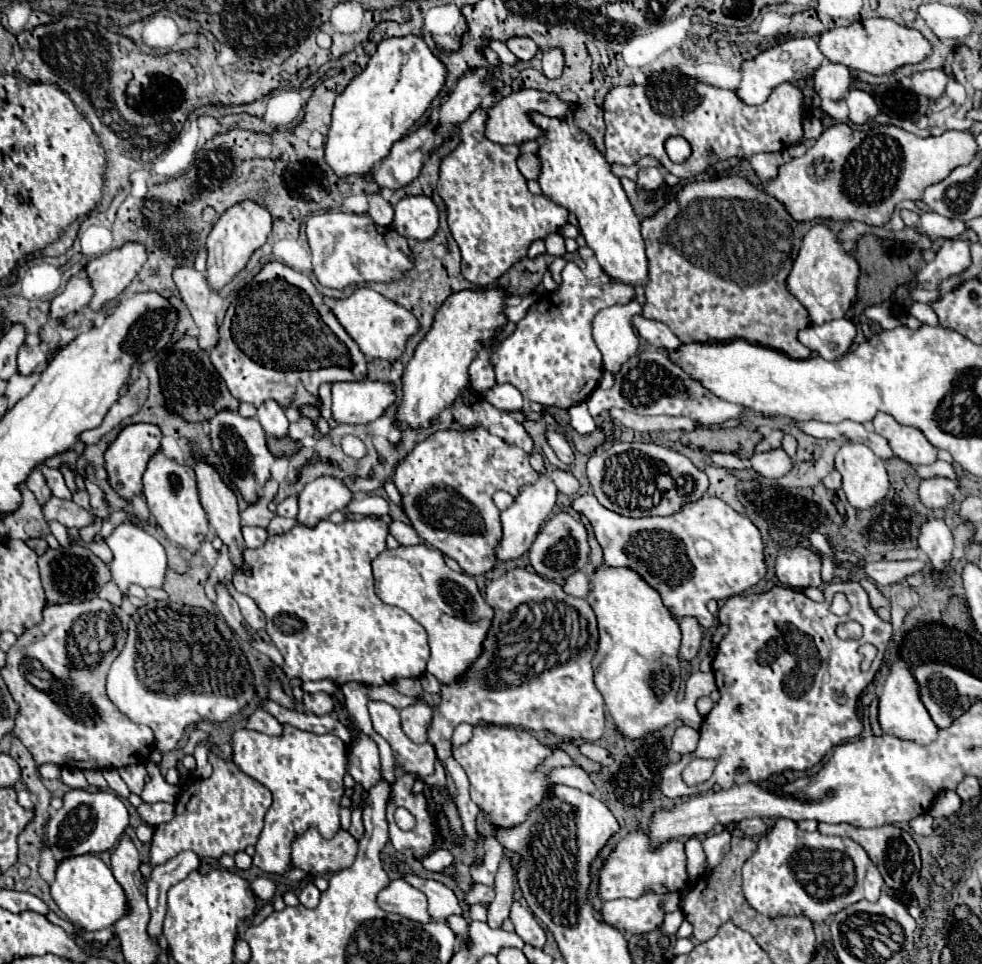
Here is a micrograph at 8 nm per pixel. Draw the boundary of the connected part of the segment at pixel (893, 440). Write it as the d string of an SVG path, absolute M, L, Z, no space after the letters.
M879 412L873 418L873 426L875 432L889 442L893 454L899 460L913 466L933 464L937 460L937 448L915 426L901 426L893 416L885 412Z

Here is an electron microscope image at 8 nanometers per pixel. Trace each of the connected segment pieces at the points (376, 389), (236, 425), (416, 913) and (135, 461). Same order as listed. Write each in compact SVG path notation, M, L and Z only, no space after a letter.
M357 380L335 382L333 388L333 418L345 424L369 424L377 420L395 402L395 390L389 382Z
M221 410L221 414L215 414L209 424L213 450L221 458L219 470L223 480L231 488L237 488L249 504L255 504L259 498L257 490L263 488L263 484L269 480L269 470L275 460L275 456L269 452L265 444L265 432L261 430L261 424L257 422L257 418L243 418L239 412L233 410Z
M403 878L389 882L385 890L379 892L377 902L383 910L401 914L415 922L429 922L431 916L427 912L427 898L421 890L407 884Z
M129 424L125 426L119 436L109 444L105 452L105 466L107 466L107 476L113 488L123 496L123 498L133 498L135 494L141 494L141 476L145 472L145 466L149 458L159 450L161 446L161 430L157 424Z

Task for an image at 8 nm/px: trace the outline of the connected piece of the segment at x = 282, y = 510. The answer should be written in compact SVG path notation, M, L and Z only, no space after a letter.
M293 496L293 498L285 498L285 502L281 502L281 504L277 506L277 512L275 512L275 514L279 514L279 516L287 516L287 518L293 518L293 516L297 514L297 510L299 510L297 496Z

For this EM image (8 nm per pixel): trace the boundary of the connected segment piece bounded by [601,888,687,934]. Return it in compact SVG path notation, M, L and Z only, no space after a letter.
M685 888L673 890L669 894L643 894L641 898L617 898L603 904L603 920L619 930L629 930L635 934L645 934L657 930L667 912L679 910L685 896Z

